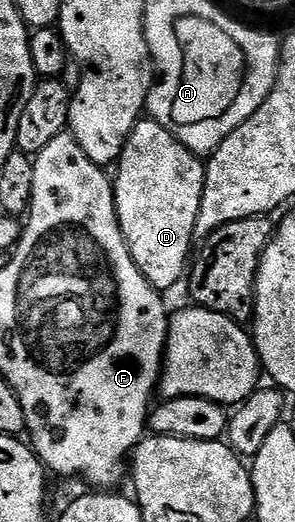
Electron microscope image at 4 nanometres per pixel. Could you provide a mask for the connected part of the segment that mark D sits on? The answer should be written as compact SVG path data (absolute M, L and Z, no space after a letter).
M151 119L137 121L118 162L120 170L114 173L114 192L116 195L116 214L126 247L142 275L155 289L167 291L180 280L185 280L190 269L190 258L194 253L192 241L196 237L196 220L202 203L204 190L205 162L191 153L166 127Z

